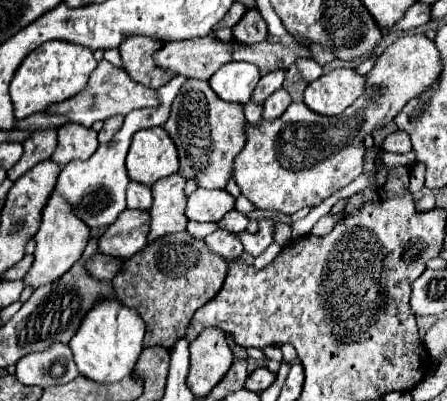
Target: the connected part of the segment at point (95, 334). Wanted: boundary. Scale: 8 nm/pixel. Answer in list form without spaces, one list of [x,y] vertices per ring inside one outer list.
[[[97,301],[95,307],[85,315],[69,347],[73,349],[77,369],[83,377],[95,383],[109,385],[133,373],[135,363],[143,349],[143,335],[145,323],[139,317],[139,313],[127,309],[125,305],[121,305],[121,301]]]

